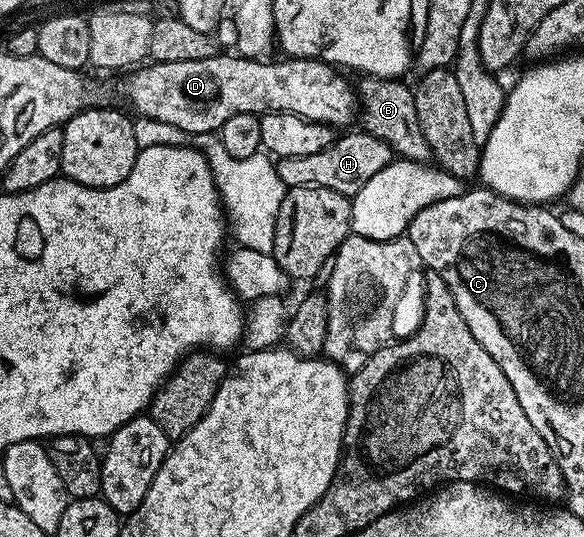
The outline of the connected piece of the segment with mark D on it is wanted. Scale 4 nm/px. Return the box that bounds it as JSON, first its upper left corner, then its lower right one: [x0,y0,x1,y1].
[127,54,356,137]

